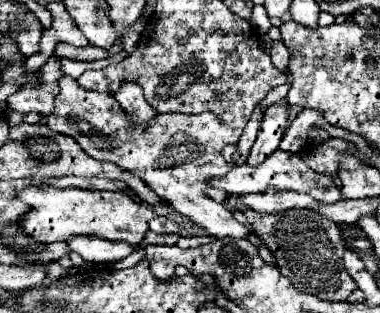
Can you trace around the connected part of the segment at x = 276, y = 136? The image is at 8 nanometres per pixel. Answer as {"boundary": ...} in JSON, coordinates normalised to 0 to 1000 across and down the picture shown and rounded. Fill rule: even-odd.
{"boundary":[[[750,313],[703,345],[703,358],[687,383],[687,415],[682,415],[676,447],[650,505],[650,518],[661,530],[687,524],[697,505],[713,498],[713,486],[724,486],[734,473],[755,390],[761,390],[761,339],[755,339]]]}

